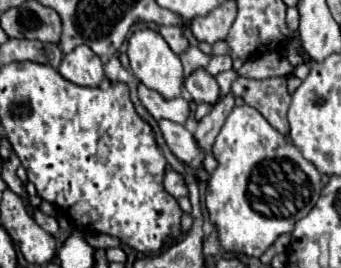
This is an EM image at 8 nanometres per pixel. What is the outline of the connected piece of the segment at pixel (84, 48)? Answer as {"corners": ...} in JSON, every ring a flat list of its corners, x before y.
{"corners":[[78,45,72,53,66,53,58,71,64,79,84,87,98,87,104,79,102,61,88,45]]}

